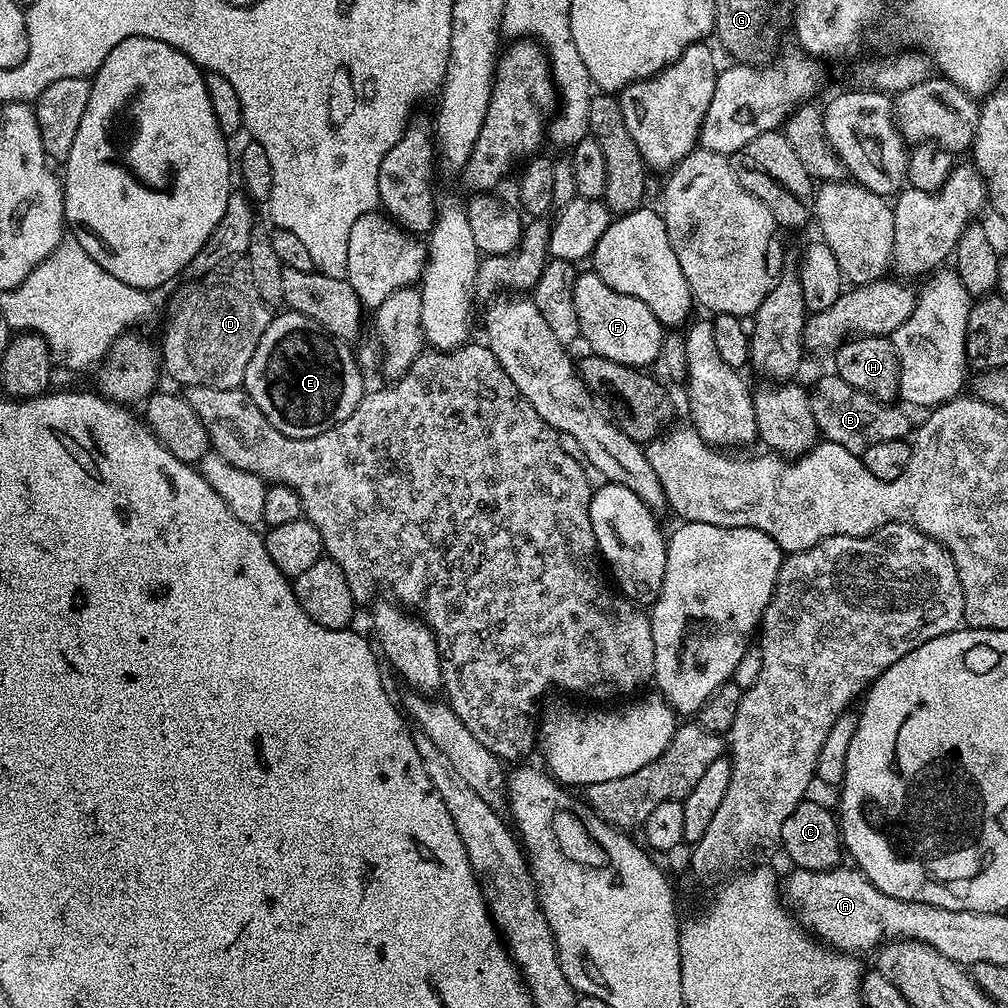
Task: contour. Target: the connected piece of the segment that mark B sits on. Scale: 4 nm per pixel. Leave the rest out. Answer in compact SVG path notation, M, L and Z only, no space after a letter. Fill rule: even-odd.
M835 374L822 377L810 388L808 401L819 435L857 454L863 454L874 442L903 440L914 428L914 424L908 421L907 414L903 412L903 407L895 408L895 403L875 400L870 394L850 386L850 382Z

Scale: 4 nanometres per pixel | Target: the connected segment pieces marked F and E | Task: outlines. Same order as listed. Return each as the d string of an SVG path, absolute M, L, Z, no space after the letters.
M593 270L577 275L572 297L580 336L595 355L641 370L659 361L666 328L644 302L629 294L616 293Z
M291 310L273 315L258 346L254 350L254 358L250 358L250 366L246 366L242 385L249 398L266 414L266 418L282 434L290 438L310 438L330 430L338 422L350 418L358 406L358 402L366 395L364 388L365 373L358 365L354 352L351 352L345 341L330 335L324 327L310 318Z

